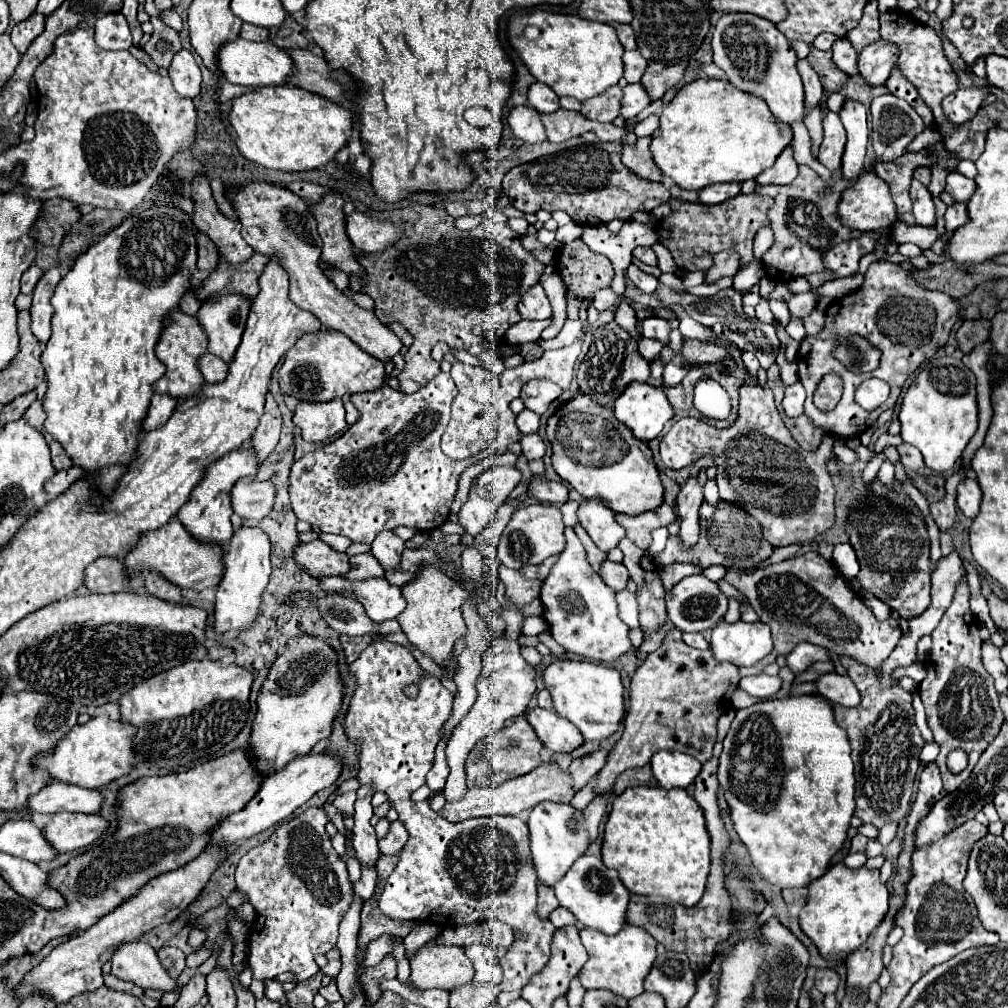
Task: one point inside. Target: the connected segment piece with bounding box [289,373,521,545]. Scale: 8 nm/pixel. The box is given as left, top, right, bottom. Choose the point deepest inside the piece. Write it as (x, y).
(387, 469)

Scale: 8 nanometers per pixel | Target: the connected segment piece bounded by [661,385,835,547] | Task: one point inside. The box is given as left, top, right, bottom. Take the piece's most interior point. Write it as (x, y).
(760, 467)

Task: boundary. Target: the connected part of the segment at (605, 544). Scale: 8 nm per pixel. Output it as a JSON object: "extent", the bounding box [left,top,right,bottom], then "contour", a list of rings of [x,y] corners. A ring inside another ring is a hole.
{"extent":[577,497,625,553],"contour":[[[597,497],[585,499],[579,505],[577,515],[587,535],[603,553],[617,547],[617,543],[625,537],[625,529],[615,521],[615,513],[609,511],[609,507]]]}

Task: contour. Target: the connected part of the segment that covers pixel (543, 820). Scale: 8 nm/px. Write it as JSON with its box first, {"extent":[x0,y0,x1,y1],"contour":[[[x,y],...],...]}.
{"extent":[529,801,589,885],"contour":[[[544,801],[539,803],[529,815],[529,839],[531,839],[531,855],[533,867],[537,871],[537,879],[545,885],[555,885],[561,875],[589,849],[589,833],[585,829],[583,811],[570,804]]]}

